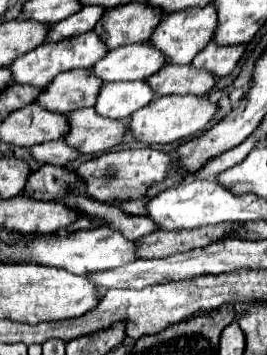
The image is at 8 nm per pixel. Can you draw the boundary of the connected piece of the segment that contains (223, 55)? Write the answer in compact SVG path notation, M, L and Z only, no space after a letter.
M211 41L203 51L199 51L195 55L191 65L199 67L199 69L207 69L207 71L211 71L211 75L225 77L235 69L235 65L237 65L239 57L243 55L243 51L245 51L245 45L219 47Z

